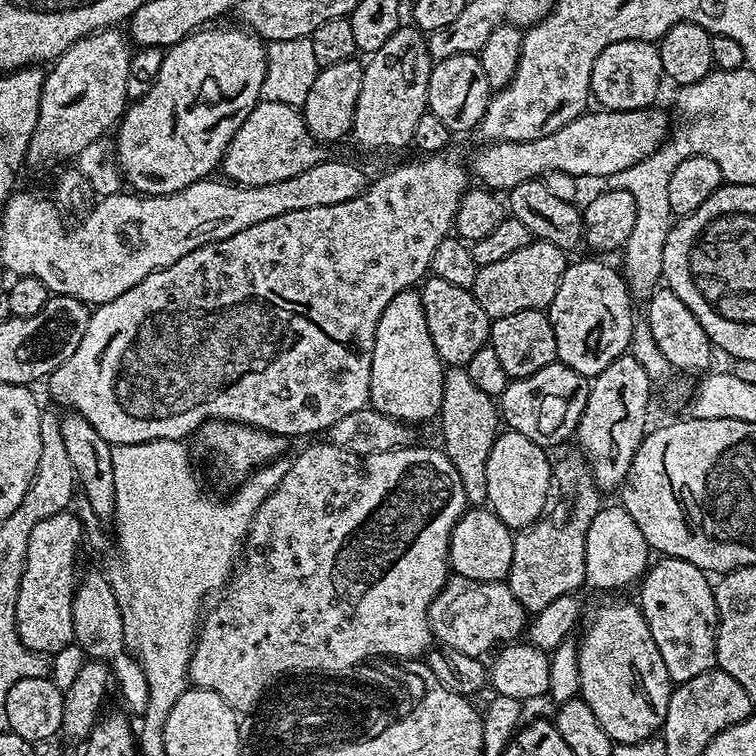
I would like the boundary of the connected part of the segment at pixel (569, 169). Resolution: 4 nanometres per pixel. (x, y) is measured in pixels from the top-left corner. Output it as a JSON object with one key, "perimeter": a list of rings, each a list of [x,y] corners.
{"perimeter":[[[660,106],[629,112],[592,111],[585,111],[583,116],[574,118],[574,122],[566,122],[562,130],[554,130],[554,134],[546,134],[542,138],[481,143],[481,148],[472,156],[471,175],[475,179],[477,176],[480,179],[477,181],[489,190],[507,190],[533,178],[544,178],[549,172],[561,172],[577,178],[607,178],[625,172],[634,166],[634,162],[654,154],[670,135],[668,116]]]}

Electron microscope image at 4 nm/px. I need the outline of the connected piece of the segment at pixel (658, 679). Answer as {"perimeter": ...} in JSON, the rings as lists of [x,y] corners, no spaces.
{"perimeter":[[[612,604],[604,608],[588,624],[584,637],[579,637],[580,653],[578,654],[578,678],[580,679],[579,699],[594,710],[598,726],[606,730],[608,737],[618,744],[633,744],[657,735],[663,729],[666,718],[666,706],[670,706],[670,694],[673,682],[666,674],[666,662],[654,646],[654,634],[646,626],[646,618],[639,607],[632,604]]]}

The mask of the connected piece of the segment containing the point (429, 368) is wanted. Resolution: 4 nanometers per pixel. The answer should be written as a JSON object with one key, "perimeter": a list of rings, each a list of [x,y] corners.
{"perimeter":[[[409,290],[400,292],[382,310],[382,318],[376,327],[374,338],[374,354],[372,355],[372,377],[370,378],[371,407],[377,408],[395,420],[403,420],[409,426],[420,424],[437,415],[443,402],[443,384],[445,365],[438,358],[438,350],[434,350],[434,342],[430,342],[430,330],[426,330],[426,314],[422,310],[419,291]]]}

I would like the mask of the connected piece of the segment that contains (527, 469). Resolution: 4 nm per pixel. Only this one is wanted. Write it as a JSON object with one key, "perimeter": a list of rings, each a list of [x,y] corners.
{"perimeter":[[[504,430],[497,435],[496,440],[493,442],[493,445],[490,449],[490,456],[487,459],[486,463],[486,494],[488,495],[487,507],[491,510],[492,513],[499,520],[506,525],[506,527],[519,530],[522,528],[528,528],[537,520],[539,516],[544,515],[544,509],[548,507],[550,503],[550,495],[548,496],[548,491],[553,491],[554,485],[552,483],[552,465],[553,461],[548,460],[549,453],[543,448],[539,448],[534,442],[530,442],[530,438],[526,438],[526,434],[518,434],[517,432],[511,430]]]}

